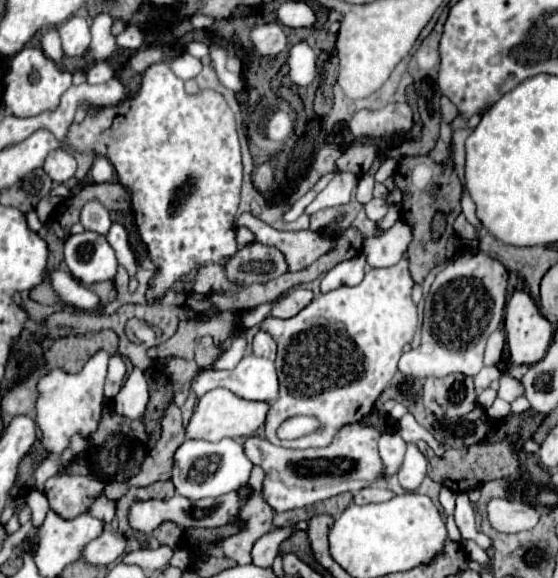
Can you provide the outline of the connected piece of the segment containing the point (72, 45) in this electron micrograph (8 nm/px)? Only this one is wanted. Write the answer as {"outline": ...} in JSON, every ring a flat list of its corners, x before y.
{"outline":[[80,16,66,20,58,28,58,34,62,38,62,50,66,56,82,56,90,46,90,26]]}

